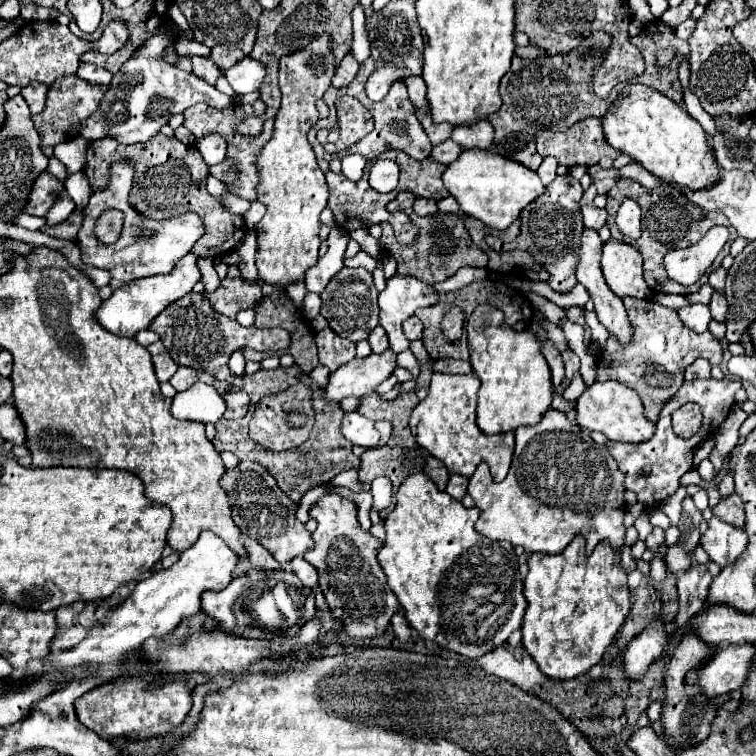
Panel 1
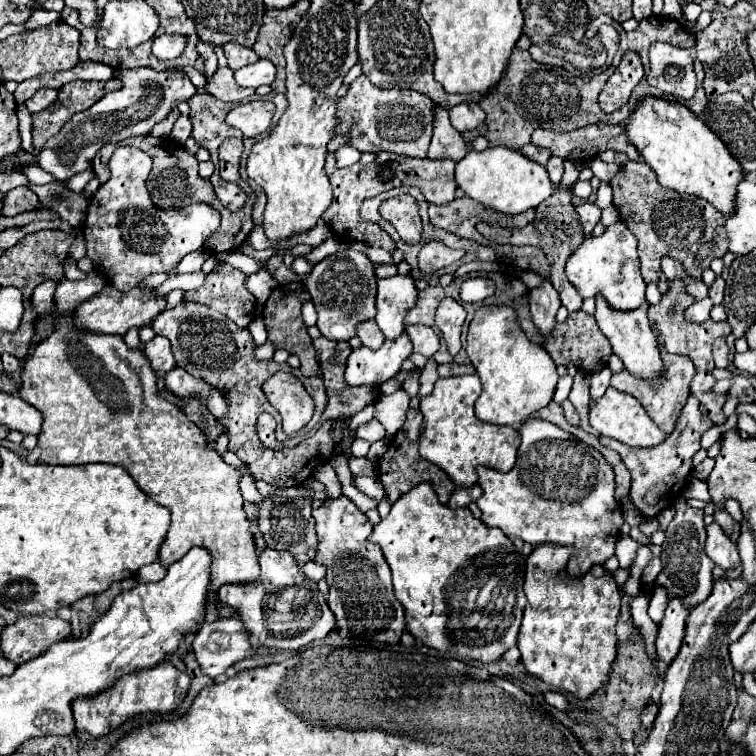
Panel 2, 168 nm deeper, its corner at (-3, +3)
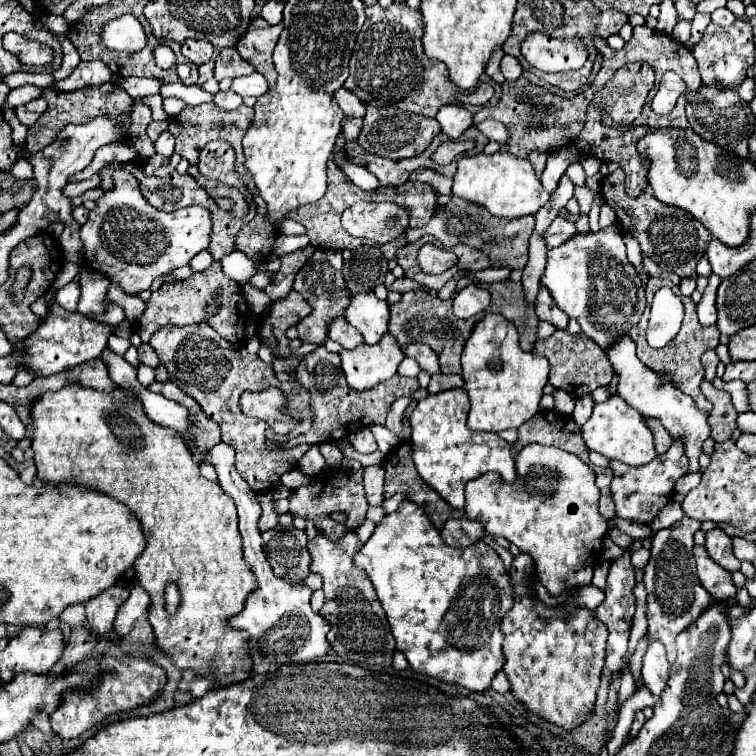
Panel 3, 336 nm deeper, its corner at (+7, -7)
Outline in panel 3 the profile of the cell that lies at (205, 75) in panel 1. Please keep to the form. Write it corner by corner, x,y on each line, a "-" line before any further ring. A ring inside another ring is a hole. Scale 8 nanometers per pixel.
186,40
184,44
182,44
182,54
190,60
190,62
194,62
194,64
204,64
204,62
208,62
210,58
212,58
212,52
214,52
214,48
210,46
210,42
198,42
198,40

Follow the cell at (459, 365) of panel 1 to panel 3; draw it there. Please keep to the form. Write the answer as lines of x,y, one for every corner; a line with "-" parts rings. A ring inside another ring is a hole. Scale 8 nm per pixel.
435,374
428,384
428,392
430,394
438,394
438,392
444,392
444,390
462,388
462,386
464,386
464,380
461,375

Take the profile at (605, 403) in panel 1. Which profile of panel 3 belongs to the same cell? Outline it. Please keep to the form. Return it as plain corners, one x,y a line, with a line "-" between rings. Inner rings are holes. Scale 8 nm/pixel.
612,396
606,402
594,406
590,420
582,426
582,438
590,450
604,454
610,460
620,460
628,466
642,466
656,458
652,432
646,426
646,418
632,406
626,406
626,402
618,396

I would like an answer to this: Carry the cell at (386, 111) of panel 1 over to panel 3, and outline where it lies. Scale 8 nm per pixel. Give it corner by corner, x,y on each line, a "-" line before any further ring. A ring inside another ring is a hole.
368,104
366,116
364,116
364,128
358,138
358,144
364,150
370,150
372,154
380,154
390,160
402,160
402,158
412,158
412,156
422,154
438,132
440,132
440,126
434,118
410,114
410,112
398,110
396,106
376,108
376,106

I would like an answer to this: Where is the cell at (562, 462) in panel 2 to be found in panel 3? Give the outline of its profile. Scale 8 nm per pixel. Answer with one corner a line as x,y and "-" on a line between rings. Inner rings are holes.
528,444
522,448
516,454
516,468
518,480
514,484
504,484
496,474
484,474
468,482
465,486
466,516
471,520
480,520
490,536
504,536
510,544
518,546
520,552
530,554
534,558
538,580
550,596
560,596
566,588
572,586
590,584
606,534
606,520
598,514
600,490
594,484
594,470
570,452
542,444

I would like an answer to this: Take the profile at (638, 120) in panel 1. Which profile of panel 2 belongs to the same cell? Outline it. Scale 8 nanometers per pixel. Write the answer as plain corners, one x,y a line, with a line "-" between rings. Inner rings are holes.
644,96
626,120
626,136
628,142
636,146
644,162
658,174
658,182
664,188
700,196
722,214
730,214
734,210
736,186
740,178
744,178
744,170
732,158
724,142
684,104

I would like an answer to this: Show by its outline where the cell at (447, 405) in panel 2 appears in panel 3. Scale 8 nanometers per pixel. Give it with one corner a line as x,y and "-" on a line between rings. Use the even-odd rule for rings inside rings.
462,388
430,394
418,400
410,424
412,424
412,458
422,480
434,488
452,508
464,508
464,486
470,480
480,478
486,472
500,474
502,482
514,482
516,466
510,444
497,433
474,432
466,426
468,418
468,394

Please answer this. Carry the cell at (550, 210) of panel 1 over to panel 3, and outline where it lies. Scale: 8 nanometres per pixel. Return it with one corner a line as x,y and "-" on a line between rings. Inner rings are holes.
544,286
540,288
538,298
536,298
536,316
538,316
538,320
550,322
558,330
566,330
566,326
568,326
566,314
556,306
556,302
550,298
550,292

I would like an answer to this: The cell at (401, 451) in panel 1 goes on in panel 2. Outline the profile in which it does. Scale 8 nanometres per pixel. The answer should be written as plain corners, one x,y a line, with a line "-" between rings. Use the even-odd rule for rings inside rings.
408,408
406,412
406,420
404,420
404,426
398,430
398,434
392,438
386,454
382,456
382,460
378,460
378,480
384,484
384,490
386,490
386,498
390,504
394,504
402,494
406,494
412,486
420,484
420,482
430,482
438,494
438,500
442,504
448,502
450,494
454,492
454,482
448,478
448,474
438,468
436,464
424,460
420,454
418,454
418,434
420,434
420,426
422,426
422,412
420,410
414,410
414,408

